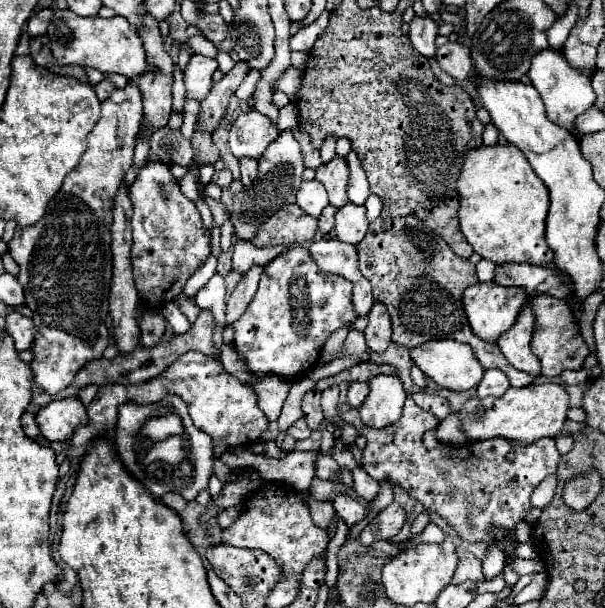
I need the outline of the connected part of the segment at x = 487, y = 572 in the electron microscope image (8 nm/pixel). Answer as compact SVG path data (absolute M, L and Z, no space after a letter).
M490 544L490 546L486 548L486 556L482 558L484 576L486 576L486 578L494 578L494 576L502 574L504 564L506 564L506 556L504 556L504 552L502 552L496 544Z

